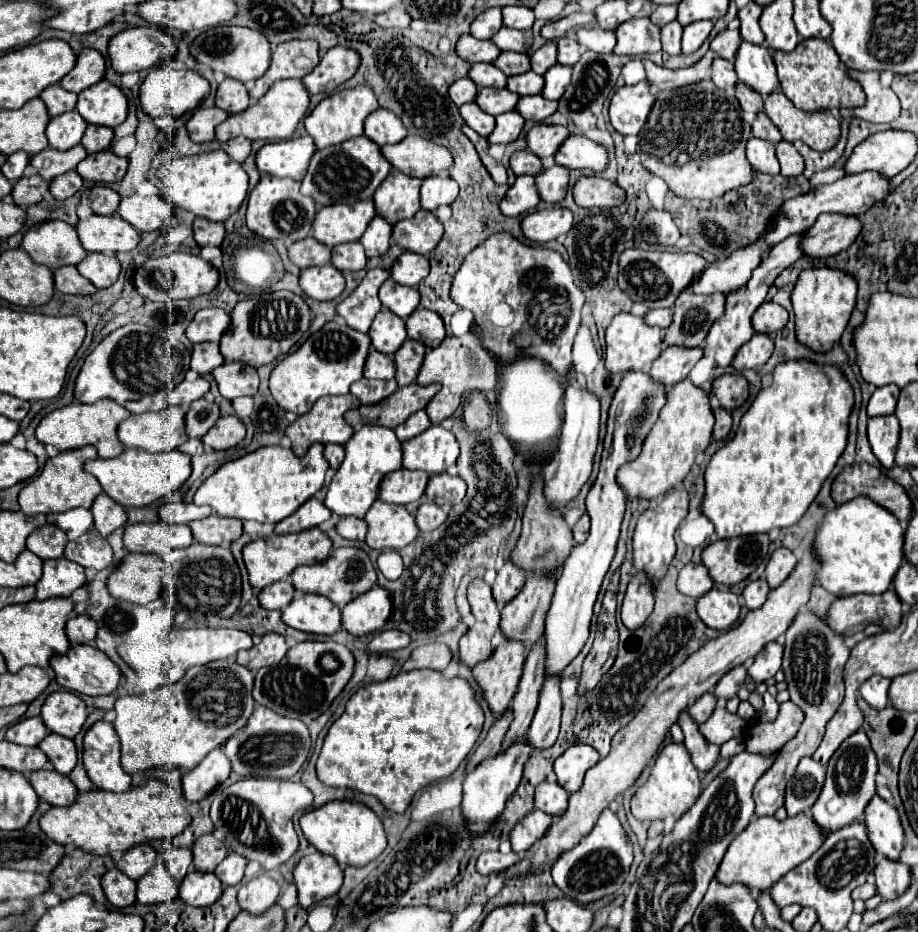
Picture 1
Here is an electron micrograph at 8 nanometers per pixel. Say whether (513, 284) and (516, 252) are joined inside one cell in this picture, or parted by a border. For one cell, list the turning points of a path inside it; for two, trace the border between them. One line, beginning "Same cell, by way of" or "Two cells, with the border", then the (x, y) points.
Same cell, by way of (508, 266)

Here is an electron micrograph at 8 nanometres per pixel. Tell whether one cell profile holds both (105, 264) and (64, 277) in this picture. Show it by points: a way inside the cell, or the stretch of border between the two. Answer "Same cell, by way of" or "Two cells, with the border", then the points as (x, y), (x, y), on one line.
Two cells, with the border (76, 266), (80, 275), (85, 277), (90, 283), (93, 283), (97, 290)

